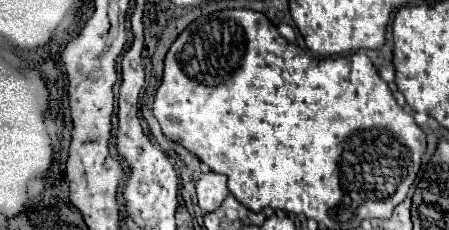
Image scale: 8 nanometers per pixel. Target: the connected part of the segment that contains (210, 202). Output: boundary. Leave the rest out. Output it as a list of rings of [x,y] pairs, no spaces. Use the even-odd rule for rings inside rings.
[[[217,172],[201,174],[195,186],[197,186],[197,204],[205,212],[219,208],[219,204],[229,196],[227,176],[217,174]]]

